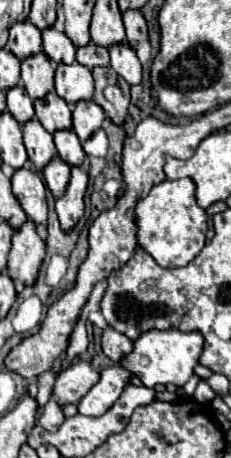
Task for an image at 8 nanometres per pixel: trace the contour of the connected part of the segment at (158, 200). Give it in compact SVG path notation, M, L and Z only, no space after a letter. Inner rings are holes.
M182 178L174 182L164 180L158 186L154 186L150 194L136 204L134 224L136 224L138 246L146 250L156 260L158 266L180 268L192 262L204 248L208 216L196 204L194 182L190 182L190 178Z

